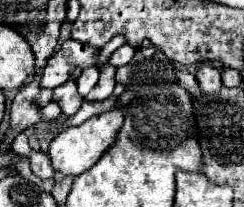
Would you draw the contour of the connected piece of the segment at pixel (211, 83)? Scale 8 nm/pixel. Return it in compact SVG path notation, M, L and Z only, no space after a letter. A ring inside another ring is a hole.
M199 65L197 69L197 75L199 79L199 85L201 85L201 91L203 93L217 93L217 89L223 87L223 81L221 81L221 71L217 67L211 67L211 65Z

